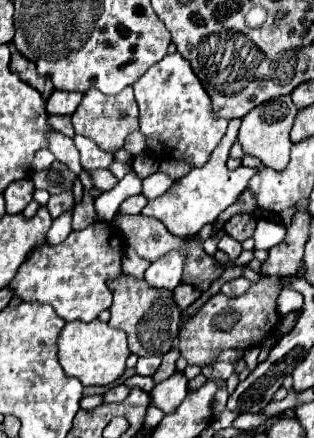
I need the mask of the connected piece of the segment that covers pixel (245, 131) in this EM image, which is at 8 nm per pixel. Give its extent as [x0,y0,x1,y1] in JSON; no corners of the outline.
[237,96,297,170]

